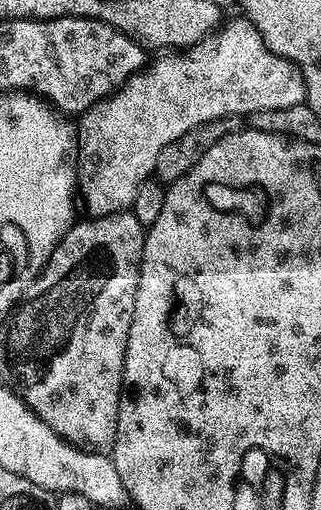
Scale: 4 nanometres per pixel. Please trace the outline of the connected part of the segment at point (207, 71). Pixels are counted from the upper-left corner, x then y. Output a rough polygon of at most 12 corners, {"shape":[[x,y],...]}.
{"shape":[[250,20],[80,113],[79,200],[132,209],[159,150],[305,103]]}

